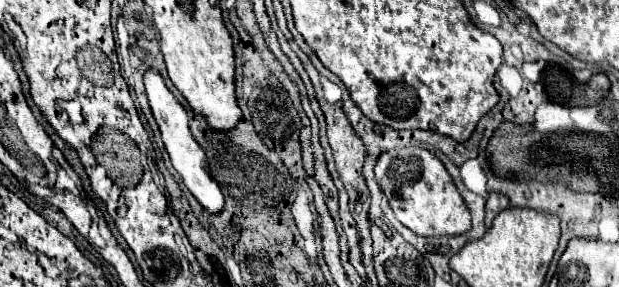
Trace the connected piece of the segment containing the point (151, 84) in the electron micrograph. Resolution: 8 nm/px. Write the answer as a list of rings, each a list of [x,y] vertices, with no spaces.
[[[150,69],[146,71],[144,75],[144,85],[146,85],[146,93],[148,93],[148,101],[150,101],[150,107],[154,111],[154,117],[156,117],[156,123],[160,127],[160,133],[162,133],[162,141],[166,145],[166,151],[170,155],[170,161],[172,161],[172,167],[180,173],[184,185],[188,187],[188,191],[196,197],[196,201],[212,215],[220,213],[224,209],[224,195],[220,191],[220,185],[212,179],[210,175],[210,169],[208,169],[208,159],[206,159],[206,153],[204,149],[196,143],[196,139],[192,137],[190,129],[188,129],[188,113],[186,109],[176,101],[176,97],[168,91],[168,87],[164,85],[160,73],[156,69]]]

